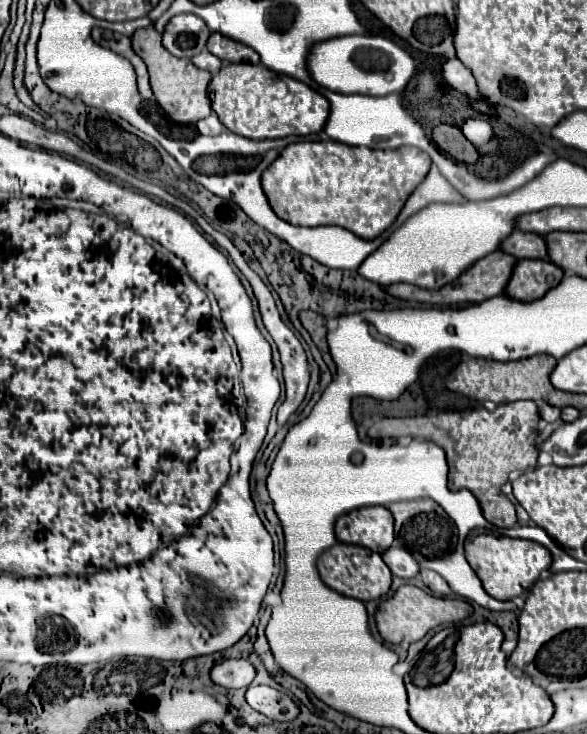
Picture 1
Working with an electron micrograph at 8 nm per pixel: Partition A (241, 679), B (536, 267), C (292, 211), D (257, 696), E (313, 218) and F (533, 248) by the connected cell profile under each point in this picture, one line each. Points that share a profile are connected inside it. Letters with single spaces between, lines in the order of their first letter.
A
B
C E
D
F

